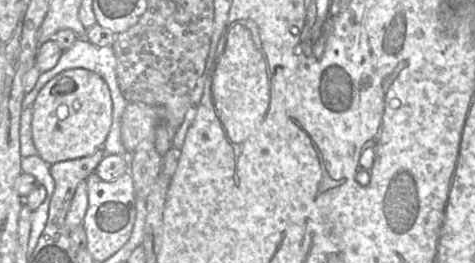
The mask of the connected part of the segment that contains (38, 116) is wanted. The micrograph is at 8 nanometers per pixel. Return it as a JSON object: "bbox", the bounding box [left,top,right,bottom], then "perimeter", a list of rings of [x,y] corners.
{"bbox":[32,68,113,164],"perimeter":[[[83,68],[63,71],[39,91],[32,106],[32,140],[38,156],[48,164],[92,155],[104,146],[113,117],[107,83]]]}

